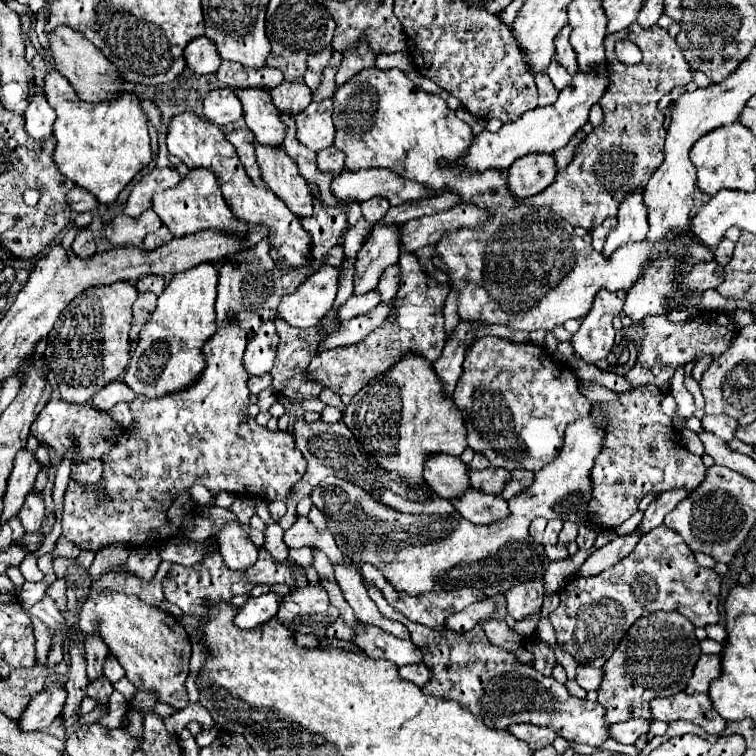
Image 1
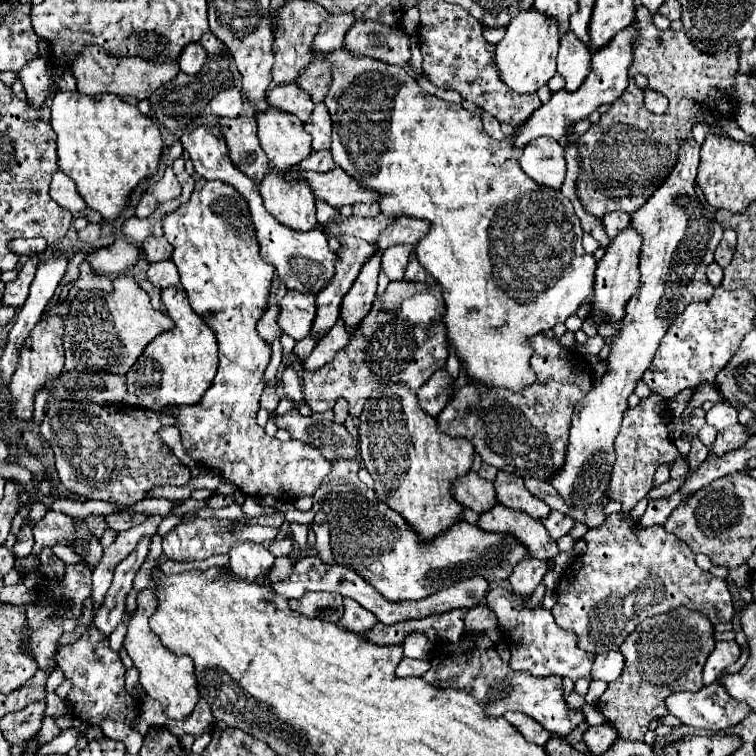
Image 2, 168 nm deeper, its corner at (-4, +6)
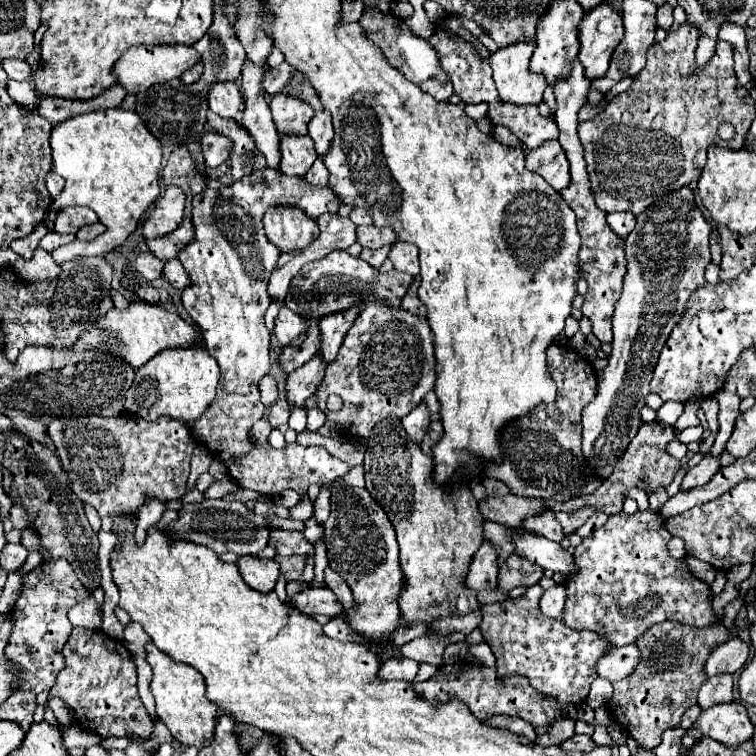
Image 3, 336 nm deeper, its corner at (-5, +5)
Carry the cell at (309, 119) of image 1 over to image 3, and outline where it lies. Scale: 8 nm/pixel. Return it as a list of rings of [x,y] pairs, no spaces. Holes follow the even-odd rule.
[[[325,109],[321,113],[315,113],[315,117],[309,121],[309,137],[315,141],[319,155],[325,155],[329,151],[329,145],[333,141],[333,123]]]

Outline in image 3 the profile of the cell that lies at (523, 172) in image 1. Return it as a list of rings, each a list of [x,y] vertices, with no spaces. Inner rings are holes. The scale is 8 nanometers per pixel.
[[[545,141],[533,151],[527,151],[525,165],[531,173],[541,175],[555,191],[561,191],[569,185],[569,161],[565,157],[559,141]]]

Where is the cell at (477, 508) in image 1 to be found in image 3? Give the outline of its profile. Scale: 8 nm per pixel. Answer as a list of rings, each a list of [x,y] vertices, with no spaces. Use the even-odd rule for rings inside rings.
[[[517,529],[513,533],[513,541],[515,541],[515,551],[523,553],[525,557],[529,557],[529,561],[541,565],[543,569],[551,569],[553,573],[561,573],[565,577],[577,573],[573,555],[565,551],[559,543],[547,541],[543,537],[533,537],[529,531],[523,529]]]

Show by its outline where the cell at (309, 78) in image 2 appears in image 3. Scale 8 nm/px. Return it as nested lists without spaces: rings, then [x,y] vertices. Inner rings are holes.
[[[295,73],[295,75],[289,79],[289,85],[287,85],[287,95],[297,97],[297,99],[301,99],[301,101],[305,101],[305,103],[309,103],[315,111],[323,109],[323,105],[321,105],[321,101],[319,101],[317,93],[311,89],[309,81],[305,81],[305,79],[301,77],[301,73]]]

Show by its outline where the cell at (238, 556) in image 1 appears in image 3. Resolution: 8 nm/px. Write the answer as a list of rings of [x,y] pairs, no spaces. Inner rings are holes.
[[[253,555],[249,557],[239,557],[237,561],[241,577],[245,579],[245,583],[249,583],[253,589],[257,591],[273,591],[281,571],[279,565],[273,559],[257,559]]]

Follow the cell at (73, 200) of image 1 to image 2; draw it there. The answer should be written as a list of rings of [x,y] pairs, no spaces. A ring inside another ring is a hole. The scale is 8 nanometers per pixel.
[[[56,172],[56,176],[52,178],[50,184],[50,196],[64,208],[68,208],[72,214],[82,214],[88,206],[84,204],[82,196],[76,190],[76,184],[64,174],[64,172]]]

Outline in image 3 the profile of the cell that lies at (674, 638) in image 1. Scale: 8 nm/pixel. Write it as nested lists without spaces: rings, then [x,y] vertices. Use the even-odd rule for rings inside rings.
[[[663,621],[661,625],[649,629],[649,633],[643,633],[637,639],[637,645],[643,653],[641,665],[637,665],[637,669],[623,681],[613,683],[615,693],[609,705],[613,707],[615,721],[621,723],[641,747],[655,749],[661,743],[661,733],[679,727],[683,713],[697,705],[699,687],[707,681],[705,661],[709,653],[727,639],[729,629],[723,623],[697,629]]]

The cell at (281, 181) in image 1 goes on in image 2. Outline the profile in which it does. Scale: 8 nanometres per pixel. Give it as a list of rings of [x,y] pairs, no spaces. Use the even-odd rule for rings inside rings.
[[[268,168],[264,180],[258,184],[260,196],[264,198],[264,206],[276,220],[290,228],[296,230],[314,228],[316,226],[314,194],[306,182],[286,180],[290,172],[298,172],[298,168],[290,170]]]

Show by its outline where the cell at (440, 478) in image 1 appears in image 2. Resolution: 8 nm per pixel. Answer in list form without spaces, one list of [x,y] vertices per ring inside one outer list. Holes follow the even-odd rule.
[[[474,470],[466,472],[464,476],[458,476],[452,480],[452,496],[462,506],[472,508],[474,512],[486,512],[496,504],[496,494],[492,488],[492,482],[480,478]]]

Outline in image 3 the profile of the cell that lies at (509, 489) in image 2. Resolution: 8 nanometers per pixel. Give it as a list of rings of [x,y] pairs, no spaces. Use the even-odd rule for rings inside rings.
[[[549,513],[549,517],[533,517],[533,521],[525,521],[523,529],[557,543],[565,537],[559,521],[555,519],[555,513]]]

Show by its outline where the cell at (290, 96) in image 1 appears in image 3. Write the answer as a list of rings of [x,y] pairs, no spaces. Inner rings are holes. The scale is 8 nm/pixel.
[[[279,93],[271,99],[271,113],[279,135],[307,135],[307,123],[315,115],[309,105],[297,101],[295,97],[287,97]]]

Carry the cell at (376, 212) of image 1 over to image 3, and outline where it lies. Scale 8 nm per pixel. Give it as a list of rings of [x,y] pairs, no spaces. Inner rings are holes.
[[[355,207],[351,213],[349,213],[349,219],[355,223],[355,225],[373,225],[371,221],[371,217],[369,217],[369,213],[365,213],[365,209],[359,209],[359,207]]]

